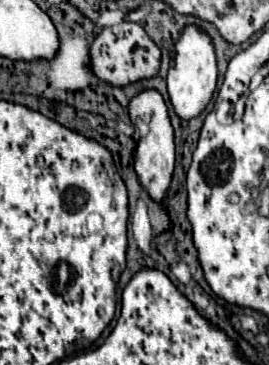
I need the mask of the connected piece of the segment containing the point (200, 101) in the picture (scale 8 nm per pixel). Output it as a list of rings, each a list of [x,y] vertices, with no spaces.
[[[186,27],[180,39],[176,41],[174,59],[170,61],[170,71],[168,71],[170,103],[182,121],[190,121],[206,109],[206,105],[214,95],[216,79],[218,79],[218,69],[216,69],[216,55],[210,37],[198,31],[196,27]]]

